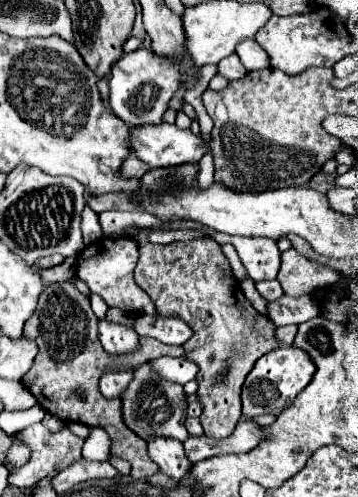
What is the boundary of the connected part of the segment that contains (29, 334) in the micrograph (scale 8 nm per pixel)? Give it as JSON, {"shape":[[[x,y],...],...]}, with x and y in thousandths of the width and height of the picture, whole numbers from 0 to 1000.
{"shape":[[[198,565],[131,573],[126,586],[115,590],[103,626],[70,650],[70,678],[103,690],[109,710],[92,726],[92,738],[64,759],[64,771],[98,795],[115,819],[142,835],[159,835],[170,847],[237,847],[237,855],[277,855],[299,863],[316,887],[310,915],[366,932],[366,960],[394,964],[439,952],[444,940],[411,920],[405,887],[383,879],[372,867],[360,867],[360,859],[349,859],[349,847],[338,843],[338,807],[293,803],[277,791],[271,771],[288,751],[377,738],[377,726],[388,726],[394,738],[411,722],[455,714],[506,718],[511,698],[461,694],[427,678],[411,678],[399,706],[383,706],[355,718],[310,718],[277,690],[271,658],[277,642],[249,614],[249,598],[232,594],[221,581],[209,581]]]}

